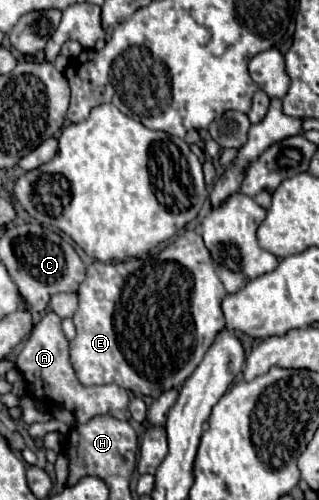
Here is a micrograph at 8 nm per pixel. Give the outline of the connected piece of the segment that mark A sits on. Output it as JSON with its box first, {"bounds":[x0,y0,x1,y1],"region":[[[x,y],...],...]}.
{"bounds":[16,310,130,422],"region":[[[48,310],[44,318],[32,328],[30,338],[22,346],[16,368],[22,372],[26,390],[34,400],[52,400],[54,404],[70,410],[76,416],[76,422],[88,422],[94,414],[110,414],[118,420],[130,420],[128,394],[118,384],[104,386],[82,386],[70,366],[70,348],[68,340],[62,334],[62,318]]]}

